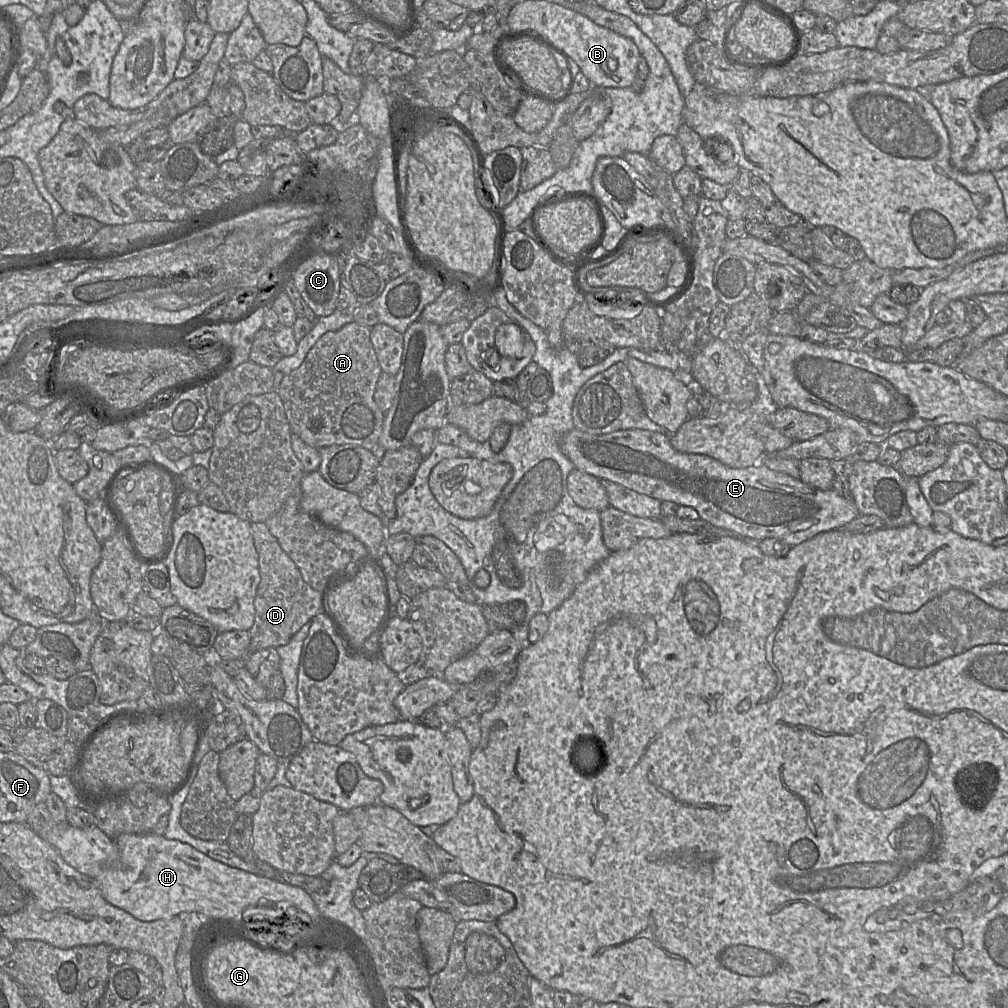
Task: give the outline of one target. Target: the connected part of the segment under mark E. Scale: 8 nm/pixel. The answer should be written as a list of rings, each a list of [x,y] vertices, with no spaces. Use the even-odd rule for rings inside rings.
[[[573,428],[562,437],[560,449],[575,468],[599,480],[610,480],[660,502],[672,501],[678,506],[690,506],[698,512],[700,519],[755,542],[776,538],[793,547],[821,532],[842,528],[860,515],[851,497],[843,497],[832,489],[813,488],[801,479],[769,469],[762,462],[746,468],[730,468],[707,455],[678,452],[672,447],[670,435],[666,432],[628,429],[590,435]]]

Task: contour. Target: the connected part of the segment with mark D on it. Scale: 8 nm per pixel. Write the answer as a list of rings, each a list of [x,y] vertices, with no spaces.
[[[251,523],[251,531],[258,553],[260,582],[254,599],[255,620],[249,630],[248,657],[262,649],[286,645],[305,623],[311,622],[321,612],[323,598],[320,592],[303,580],[299,569],[270,533],[266,523]]]

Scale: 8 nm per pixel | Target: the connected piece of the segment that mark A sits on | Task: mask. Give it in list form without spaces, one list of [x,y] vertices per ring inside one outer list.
[[[352,321],[337,331],[326,332],[310,349],[300,367],[282,379],[277,391],[291,432],[306,444],[317,449],[353,444],[377,450],[385,413],[374,398],[382,370],[370,330],[368,326]]]

